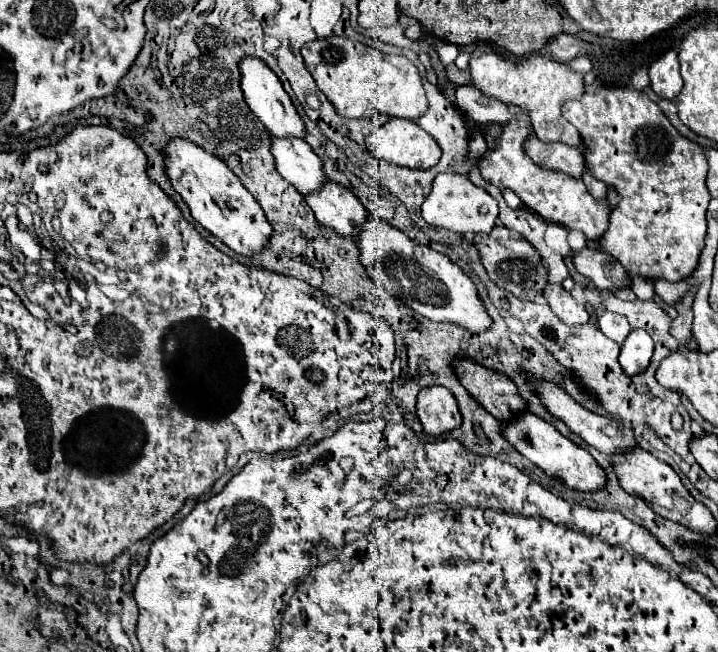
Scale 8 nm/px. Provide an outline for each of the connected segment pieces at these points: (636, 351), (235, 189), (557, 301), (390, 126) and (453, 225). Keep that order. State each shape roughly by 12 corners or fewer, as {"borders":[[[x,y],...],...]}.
{"borders":[[[631,330],[621,344],[619,364],[627,376],[649,366],[653,340]],[[189,140],[165,166],[193,218],[239,256],[275,232],[223,160]],[[561,284],[543,290],[555,316],[567,326],[583,326],[589,312]],[[391,118],[367,148],[407,168],[435,166],[441,148],[411,120]],[[437,174],[421,206],[431,226],[491,232],[497,200],[463,174]]]}

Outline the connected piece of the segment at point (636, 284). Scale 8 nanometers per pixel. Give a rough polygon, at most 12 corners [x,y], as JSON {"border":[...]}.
{"border":[[633,276],[639,300],[653,300],[653,282]]}

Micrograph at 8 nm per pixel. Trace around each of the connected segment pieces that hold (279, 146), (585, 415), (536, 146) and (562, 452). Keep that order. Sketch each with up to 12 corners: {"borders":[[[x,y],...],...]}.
{"borders":[[[271,138],[279,174],[303,196],[329,178],[303,140]],[[535,384],[543,404],[605,456],[639,448],[619,420],[579,406],[563,388]],[[531,132],[527,156],[545,168],[571,176],[583,172],[573,146],[539,142]],[[531,412],[503,436],[545,474],[597,492],[607,474],[587,450]]]}

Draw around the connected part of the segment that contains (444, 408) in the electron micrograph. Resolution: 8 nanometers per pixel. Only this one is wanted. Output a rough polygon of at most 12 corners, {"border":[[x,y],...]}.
{"border":[[425,388],[417,416],[431,436],[447,434],[463,418],[447,388]]}

